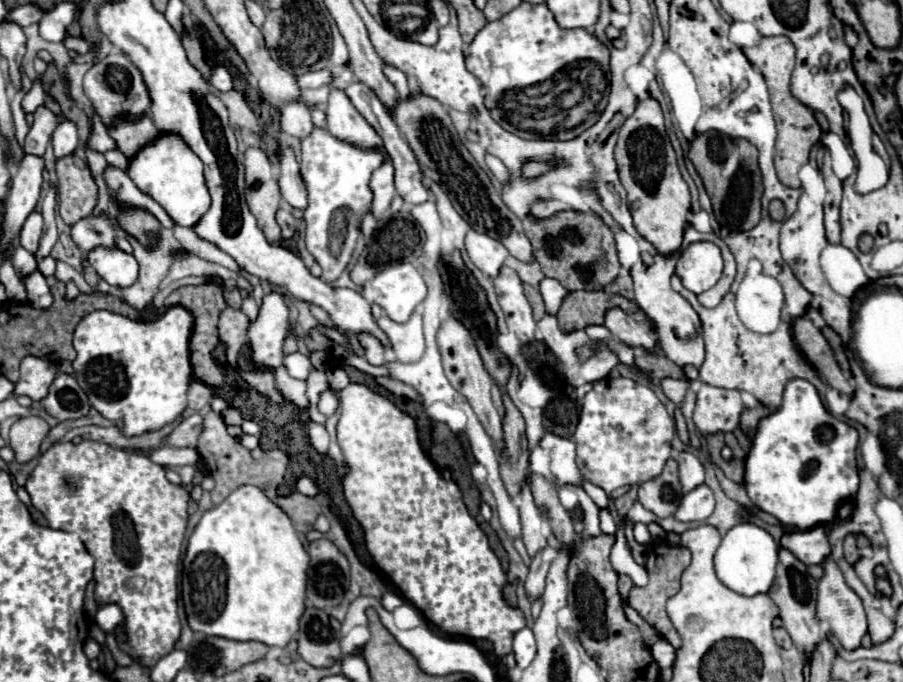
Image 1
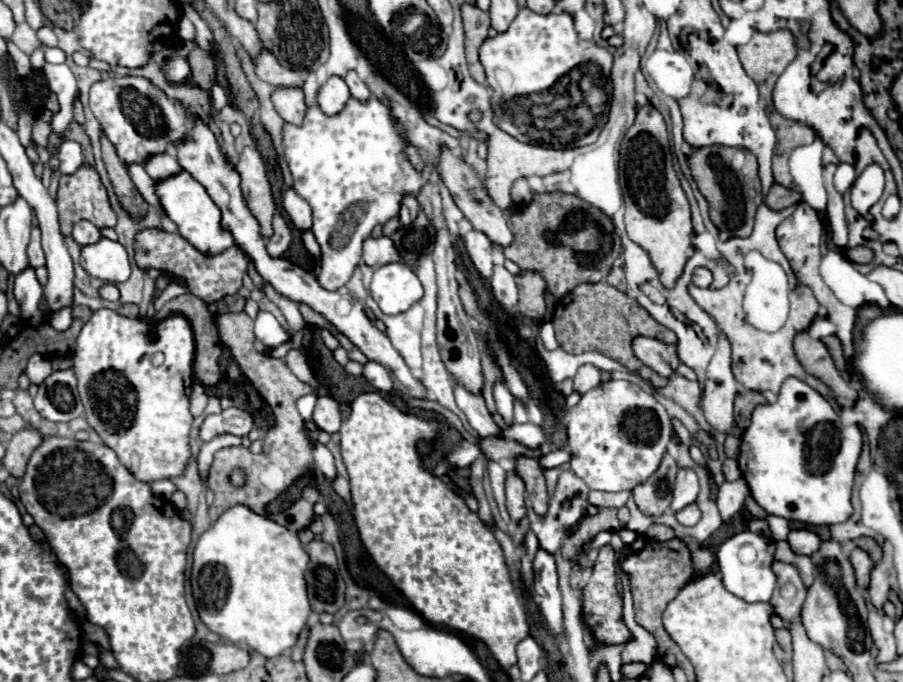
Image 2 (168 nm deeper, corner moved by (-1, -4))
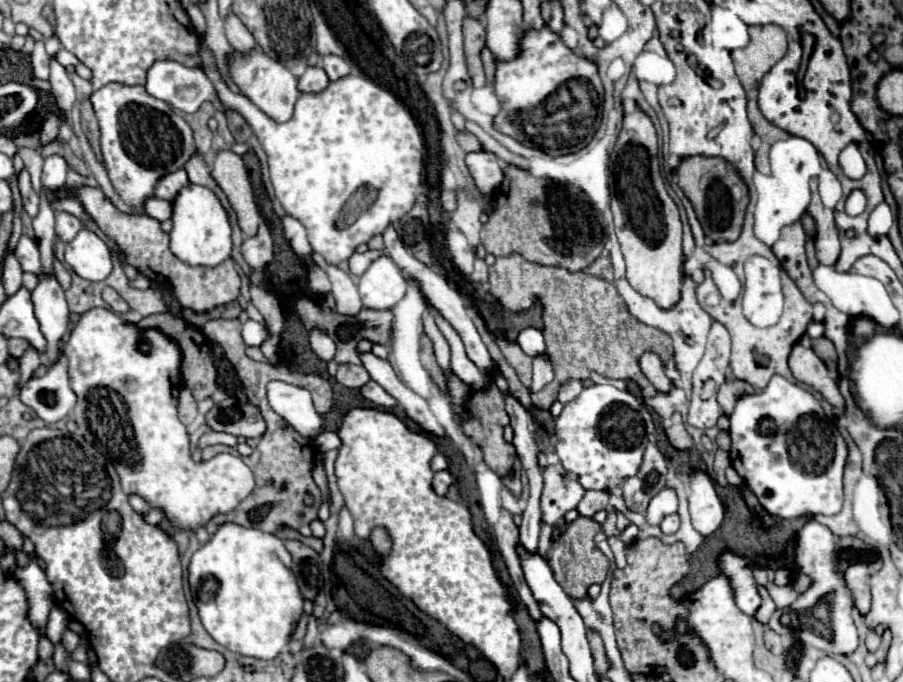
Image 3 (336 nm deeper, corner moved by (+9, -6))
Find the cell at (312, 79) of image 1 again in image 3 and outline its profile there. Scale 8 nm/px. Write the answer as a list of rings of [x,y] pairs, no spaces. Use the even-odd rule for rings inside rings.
[[[228,14],[224,20],[224,28],[226,28],[226,38],[232,44],[234,50],[238,52],[248,52],[252,48],[256,48],[258,44],[254,42],[254,36],[246,30],[246,26],[240,22],[240,18],[236,14]]]

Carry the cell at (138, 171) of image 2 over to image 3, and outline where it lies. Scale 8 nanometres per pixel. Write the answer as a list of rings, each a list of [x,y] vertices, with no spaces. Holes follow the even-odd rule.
[[[160,198],[146,200],[144,210],[146,210],[148,216],[152,216],[152,218],[156,218],[160,222],[164,222],[164,220],[168,220],[172,216],[172,204],[166,202],[166,200],[160,200]]]

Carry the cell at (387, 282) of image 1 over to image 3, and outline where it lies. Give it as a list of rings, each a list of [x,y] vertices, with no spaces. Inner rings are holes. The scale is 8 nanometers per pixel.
[[[378,256],[360,276],[358,290],[362,304],[372,310],[390,310],[408,290],[408,282],[390,256]]]

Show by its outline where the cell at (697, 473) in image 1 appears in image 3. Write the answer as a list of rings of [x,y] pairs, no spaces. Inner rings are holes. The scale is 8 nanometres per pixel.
[[[664,488],[660,490],[648,504],[644,516],[646,516],[646,522],[650,526],[658,526],[666,516],[674,514],[678,508],[678,500],[676,500],[676,492],[672,488]]]

